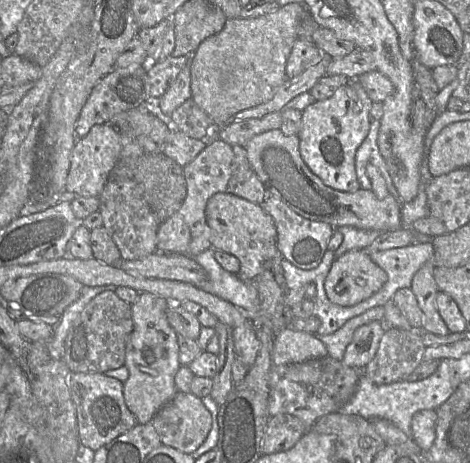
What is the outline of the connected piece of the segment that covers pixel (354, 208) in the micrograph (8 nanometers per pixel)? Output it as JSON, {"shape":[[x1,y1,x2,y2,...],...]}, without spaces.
{"shape":[[272,129,272,130,263,132,261,134,254,136,253,138,251,138,244,145,244,149,247,153,247,157,248,157,248,160,249,160,252,168,256,172,260,181,263,183,265,189,269,190,274,196,278,197,284,204,286,204,290,209,292,209,295,213,299,214,300,216,307,218,309,220,328,223,328,224,332,225,334,228,338,228,338,227,342,227,342,226,352,226,352,227,355,227,358,229,376,230,379,232,394,231,394,230,401,228,401,204,391,194,389,194,384,199,378,199,372,190,365,190,365,189,360,188,359,190,357,190,355,192,342,192,342,191,335,190,335,189,325,185,322,182,322,180,318,176,316,176,302,160,300,152,299,152,298,135,287,136,287,135,283,134,280,129]]}

